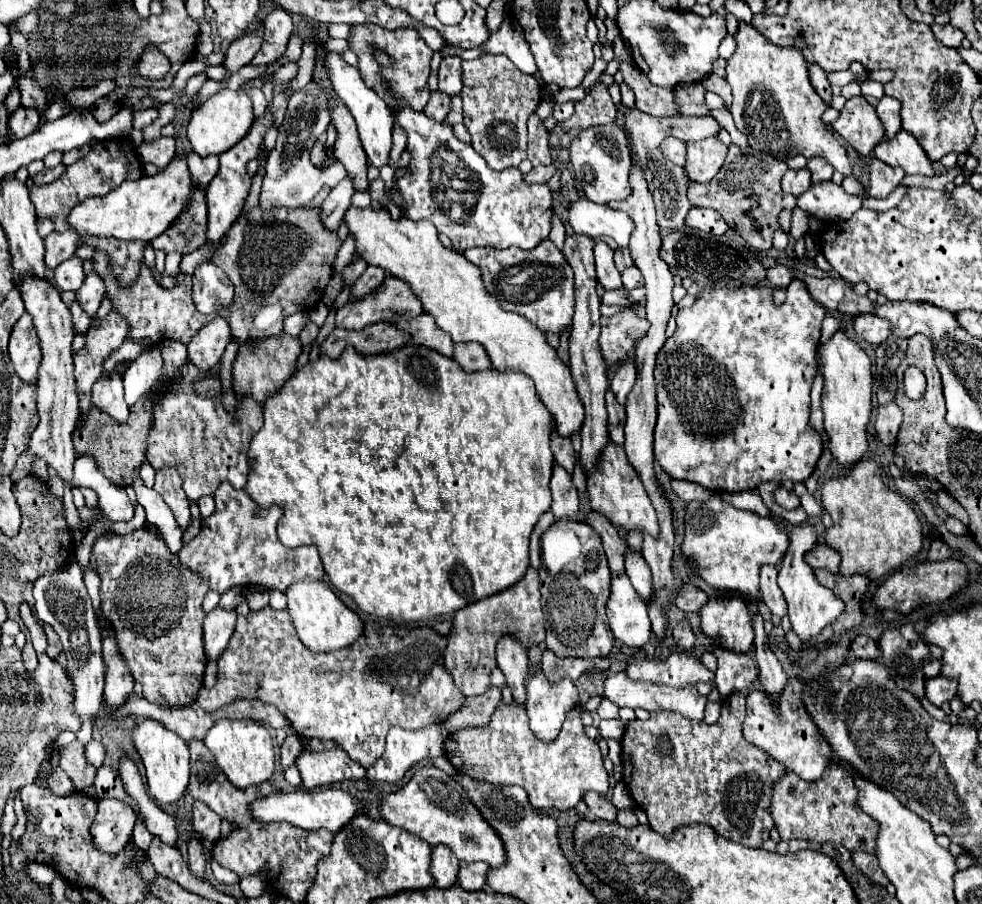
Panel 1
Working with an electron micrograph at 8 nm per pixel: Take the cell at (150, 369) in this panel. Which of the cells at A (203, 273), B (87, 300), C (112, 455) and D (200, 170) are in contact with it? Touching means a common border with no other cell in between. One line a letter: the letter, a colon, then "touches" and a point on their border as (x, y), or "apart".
A: apart
B: apart
C: touches (142, 395)
D: apart

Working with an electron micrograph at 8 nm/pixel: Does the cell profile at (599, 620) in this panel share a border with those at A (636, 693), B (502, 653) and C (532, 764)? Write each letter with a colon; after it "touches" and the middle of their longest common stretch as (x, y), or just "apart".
A: apart
B: apart
C: apart

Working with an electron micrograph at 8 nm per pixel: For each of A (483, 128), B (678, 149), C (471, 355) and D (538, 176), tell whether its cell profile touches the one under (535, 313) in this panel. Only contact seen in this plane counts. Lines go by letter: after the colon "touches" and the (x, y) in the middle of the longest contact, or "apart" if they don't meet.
A: apart
B: apart
C: apart
D: apart

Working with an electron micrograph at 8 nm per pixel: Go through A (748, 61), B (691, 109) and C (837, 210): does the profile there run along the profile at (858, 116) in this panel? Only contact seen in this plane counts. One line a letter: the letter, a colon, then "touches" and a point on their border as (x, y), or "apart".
A: touches (837, 135)
B: apart
C: apart

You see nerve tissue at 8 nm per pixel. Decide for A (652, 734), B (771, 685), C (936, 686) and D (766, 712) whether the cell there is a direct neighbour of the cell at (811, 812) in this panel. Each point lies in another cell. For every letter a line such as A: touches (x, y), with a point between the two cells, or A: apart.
A: touches (770, 798)
B: apart
C: apart
D: touches (806, 779)

